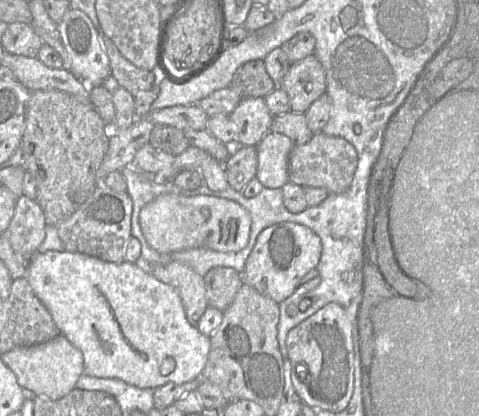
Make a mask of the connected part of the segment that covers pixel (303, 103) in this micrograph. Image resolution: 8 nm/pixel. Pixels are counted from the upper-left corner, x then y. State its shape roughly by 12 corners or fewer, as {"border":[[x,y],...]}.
{"border":[[315,54],[292,63],[279,84],[290,110],[306,113],[326,93]]}

